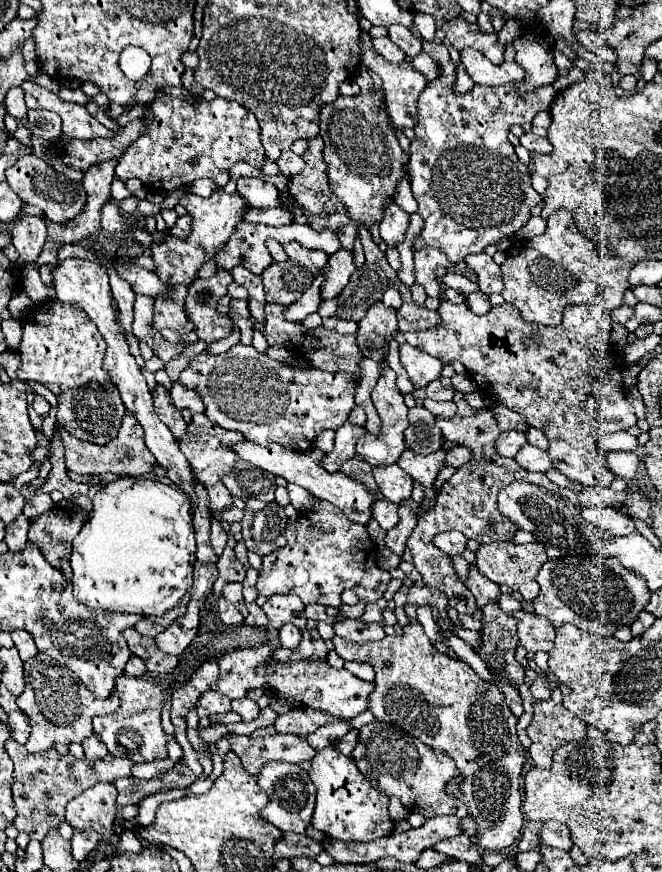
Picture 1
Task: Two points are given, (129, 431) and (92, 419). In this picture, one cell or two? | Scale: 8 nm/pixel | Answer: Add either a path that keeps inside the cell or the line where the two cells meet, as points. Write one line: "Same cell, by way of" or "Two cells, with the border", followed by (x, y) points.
Two cells, with the border (57, 423), (63, 426), (72, 436), (104, 445), (117, 436), (122, 420), (127, 413)

